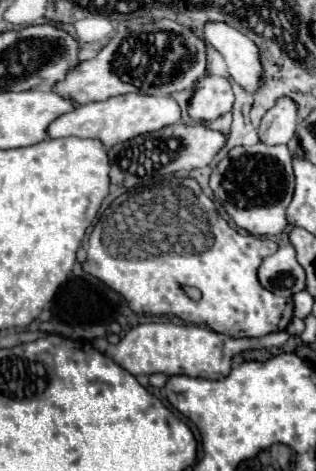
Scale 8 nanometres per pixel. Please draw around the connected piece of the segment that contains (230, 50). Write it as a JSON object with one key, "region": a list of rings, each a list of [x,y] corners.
{"region":[[[207,21],[203,25],[203,35],[225,59],[227,75],[247,93],[255,95],[265,83],[265,71],[255,41],[221,21]]]}

